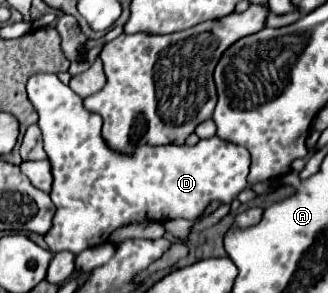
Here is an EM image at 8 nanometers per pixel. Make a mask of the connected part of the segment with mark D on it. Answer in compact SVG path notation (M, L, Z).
M37 74L29 78L27 93L33 107L39 113L39 127L43 131L45 153L51 163L53 187L51 201L55 205L53 225L43 235L47 247L53 253L59 251L75 251L101 245L109 239L109 235L129 223L141 221L169 221L169 219L195 219L203 213L203 209L211 201L231 203L243 189L247 189L247 173L249 173L249 151L231 141L219 139L199 139L197 145L141 145L135 153L117 153L107 147L101 137L101 121L99 115L85 111L83 99L69 87L59 81L56 74Z

